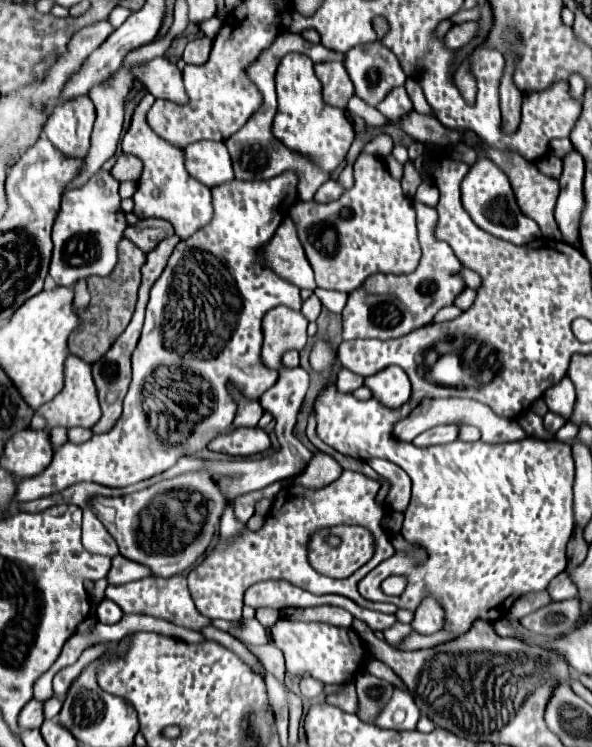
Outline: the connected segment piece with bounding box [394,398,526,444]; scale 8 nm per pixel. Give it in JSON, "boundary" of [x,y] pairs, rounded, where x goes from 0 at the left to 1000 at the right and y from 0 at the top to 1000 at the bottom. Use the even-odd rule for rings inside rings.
{"boundary":[[[716,533],[696,552],[689,560],[676,562],[666,573],[669,586],[676,589],[689,589],[696,592],[706,581],[743,570],[743,568],[774,568],[774,570],[804,570],[814,578],[814,590],[824,594],[845,594],[845,592],[872,592],[889,586],[889,578],[875,570],[875,565],[868,562],[855,562],[838,557],[824,544],[804,538],[804,535],[791,535],[791,533],[753,533],[753,535],[730,535],[730,533]]]}

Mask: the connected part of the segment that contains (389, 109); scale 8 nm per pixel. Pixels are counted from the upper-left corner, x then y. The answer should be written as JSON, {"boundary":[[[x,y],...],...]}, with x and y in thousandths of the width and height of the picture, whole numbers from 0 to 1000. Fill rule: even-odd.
{"boundary":[[[672,115],[666,118],[642,139],[639,139],[639,147],[662,163],[672,163],[679,155],[686,155],[686,150],[696,150],[699,142],[696,142],[696,134],[693,129],[686,126],[686,118],[682,115]]]}

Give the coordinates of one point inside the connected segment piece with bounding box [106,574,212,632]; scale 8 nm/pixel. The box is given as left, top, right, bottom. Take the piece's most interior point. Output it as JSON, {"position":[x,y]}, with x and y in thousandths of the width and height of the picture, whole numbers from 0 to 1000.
{"position":[284,801]}

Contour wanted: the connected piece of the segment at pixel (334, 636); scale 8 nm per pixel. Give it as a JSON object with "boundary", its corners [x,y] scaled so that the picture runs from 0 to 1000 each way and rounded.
{"boundary":[[[473,827],[459,841],[459,862],[483,878],[483,894],[497,905],[524,902],[541,913],[578,916],[588,905],[608,900],[622,878],[618,861],[593,841],[568,841],[544,833],[486,833]]]}

